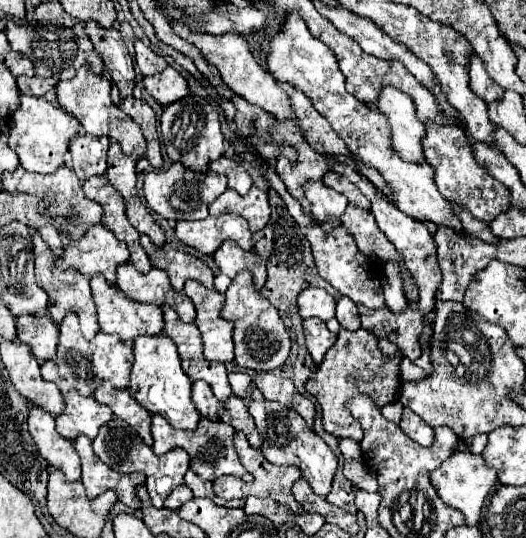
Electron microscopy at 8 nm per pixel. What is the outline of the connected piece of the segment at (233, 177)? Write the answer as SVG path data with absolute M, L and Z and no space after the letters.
M220 157L220 159L210 163L210 171L226 175L228 177L228 187L236 189L240 195L246 195L248 189L252 187L252 177L248 175L246 167L240 165L238 161L234 161L234 159Z

